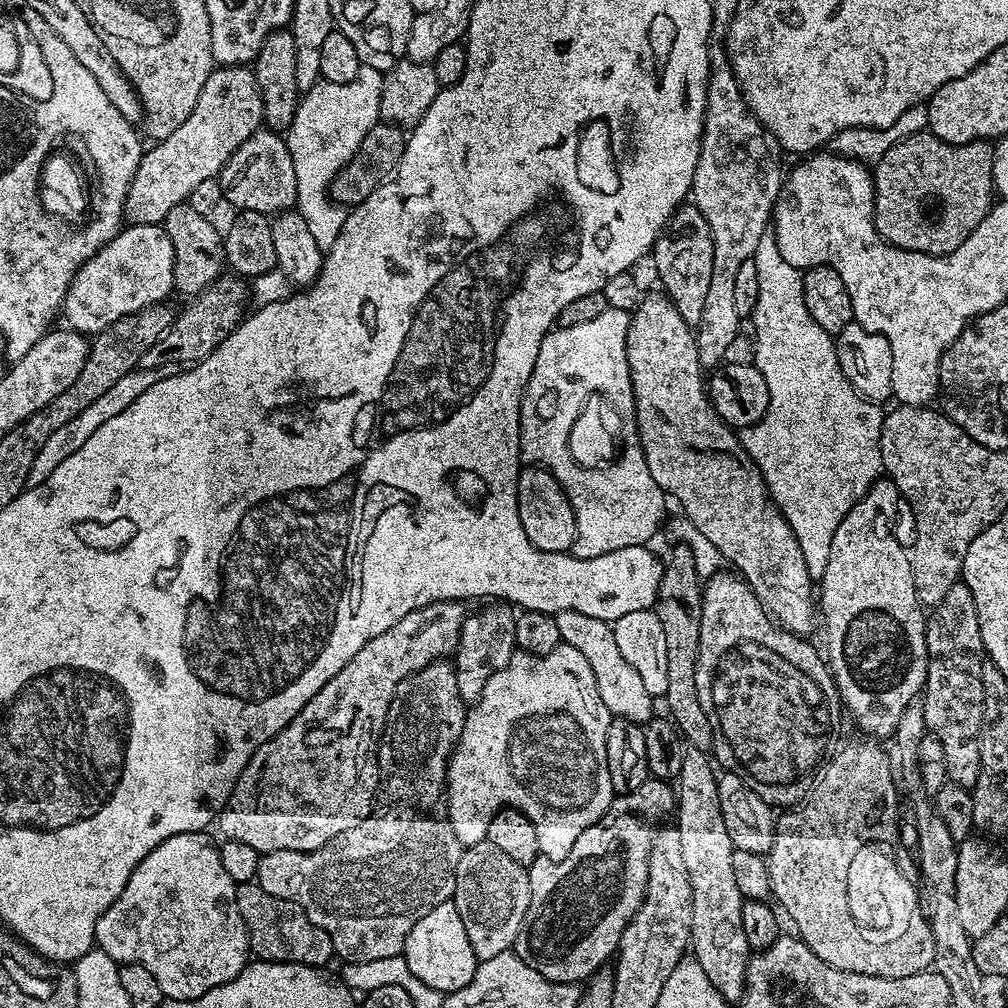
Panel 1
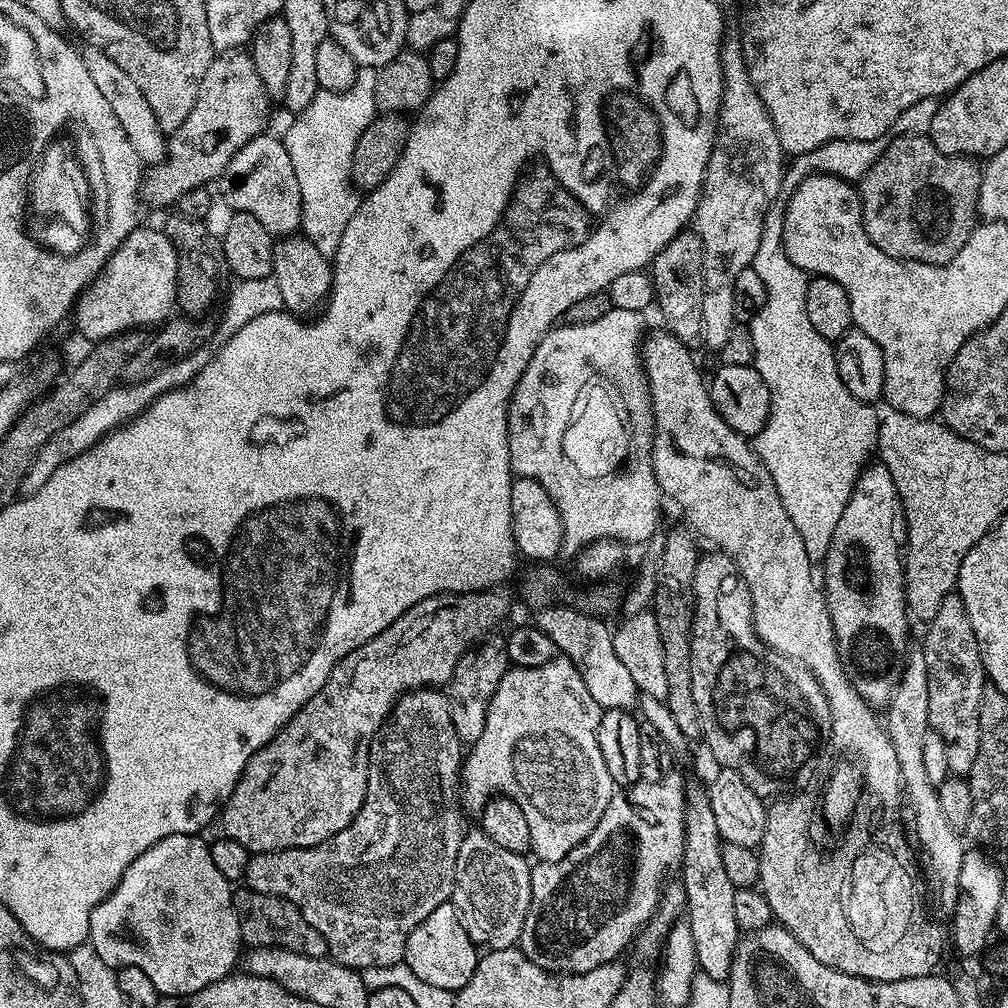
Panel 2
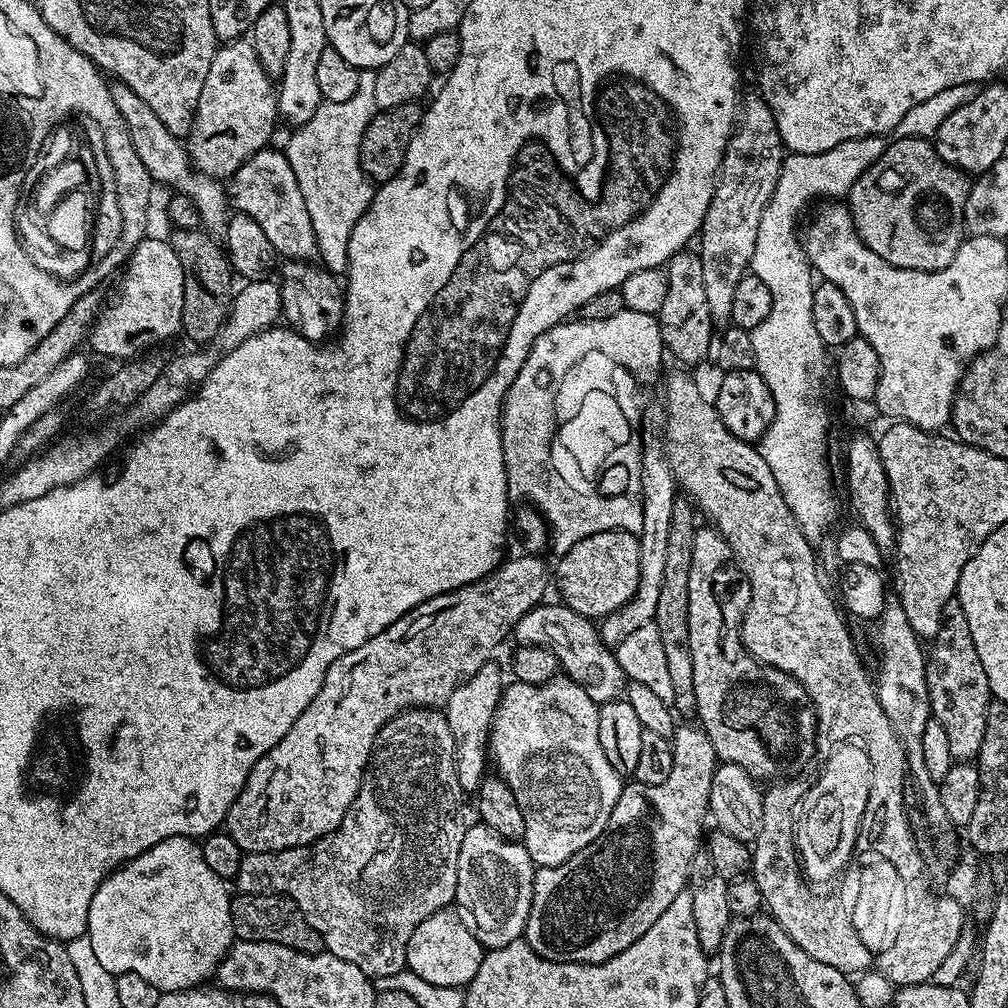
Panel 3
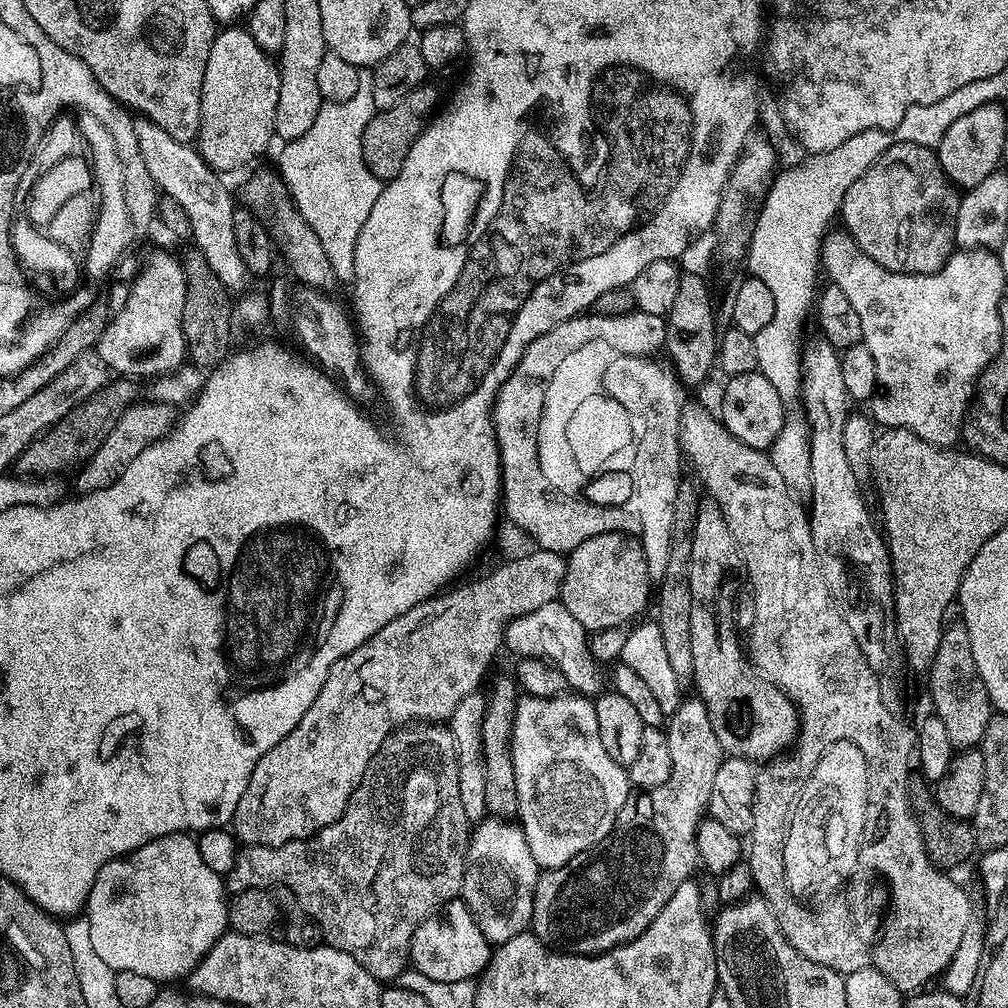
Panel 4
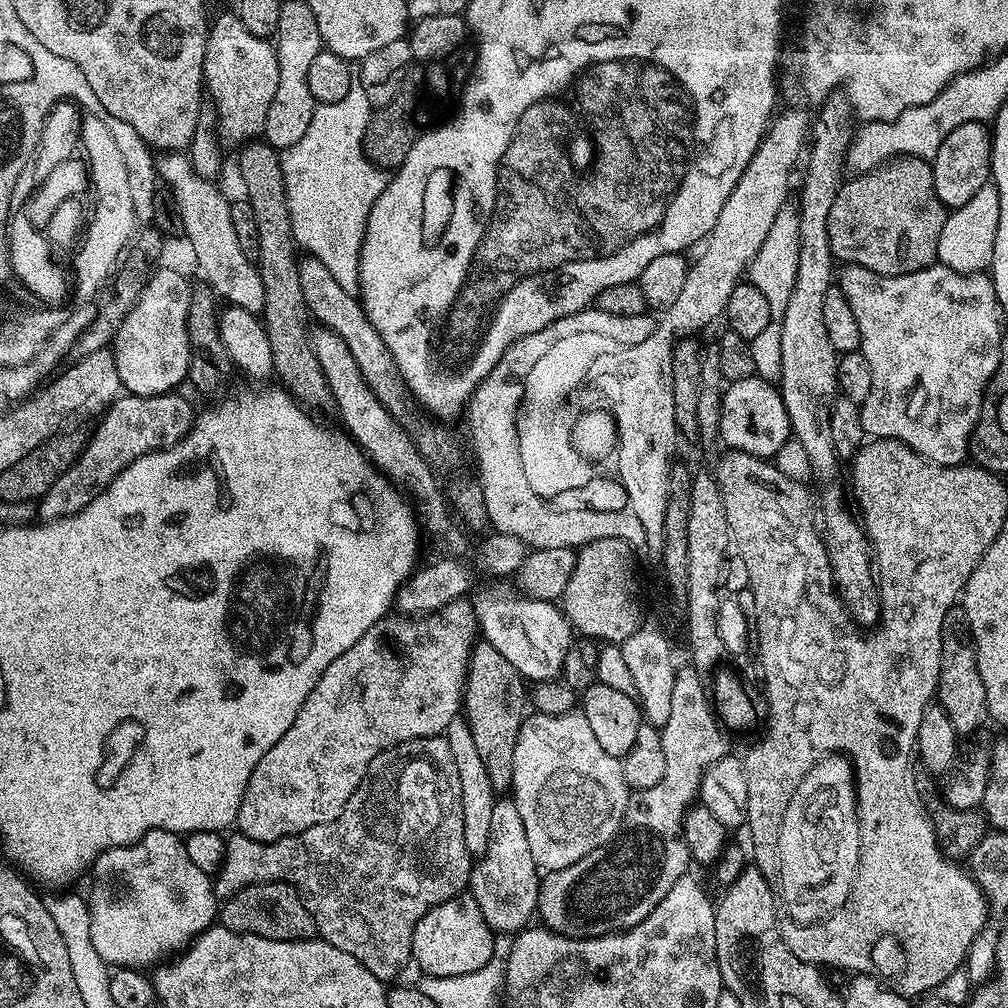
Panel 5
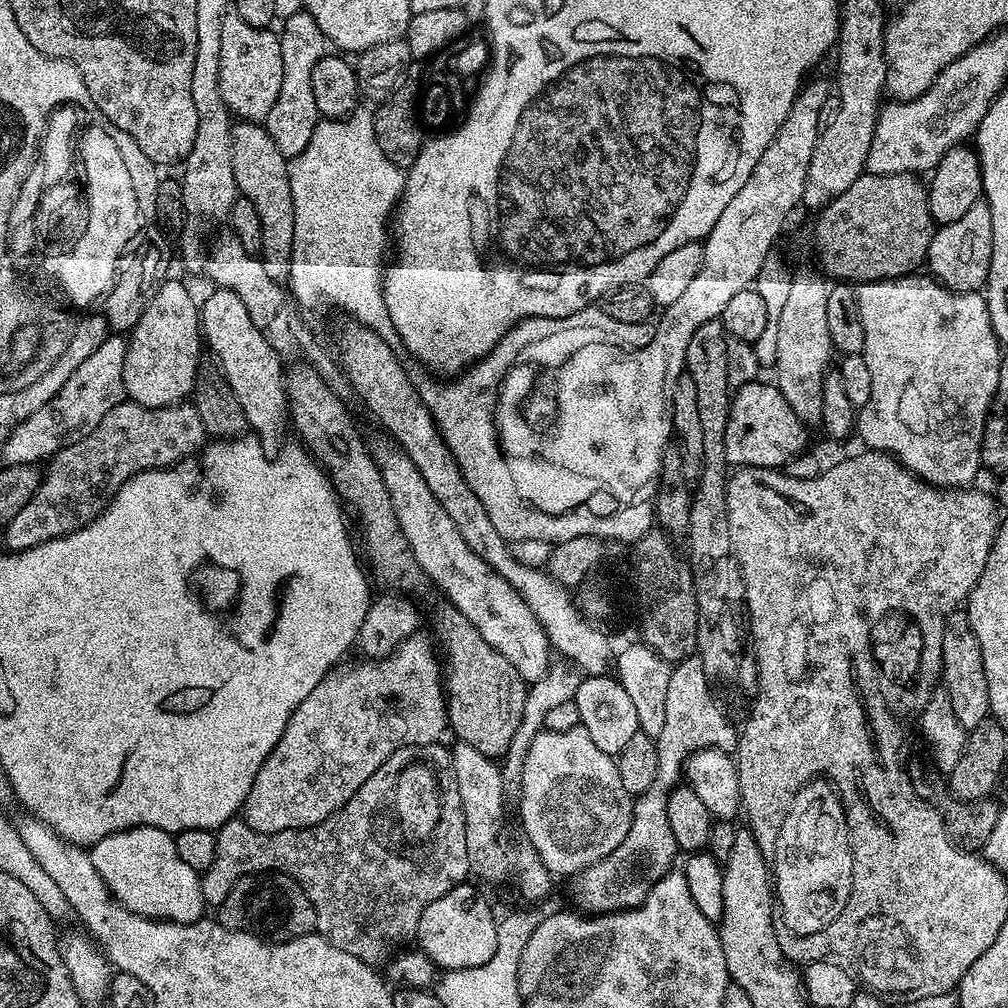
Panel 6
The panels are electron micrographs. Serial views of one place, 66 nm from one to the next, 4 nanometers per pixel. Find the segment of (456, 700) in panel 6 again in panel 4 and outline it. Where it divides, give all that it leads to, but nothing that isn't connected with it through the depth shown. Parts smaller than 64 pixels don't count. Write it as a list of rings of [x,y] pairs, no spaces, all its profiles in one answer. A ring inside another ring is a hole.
[[[511,675],[500,676],[492,684],[492,693],[487,693],[486,707],[484,709],[484,721],[482,722],[482,746],[484,747],[484,773],[488,781],[486,782],[486,806],[485,813],[489,817],[505,822],[511,821],[520,811],[518,794],[516,793],[516,779],[514,778],[514,768],[512,766],[512,754],[510,751],[510,741],[512,739],[512,718],[516,715],[516,701],[518,699],[518,684]]]

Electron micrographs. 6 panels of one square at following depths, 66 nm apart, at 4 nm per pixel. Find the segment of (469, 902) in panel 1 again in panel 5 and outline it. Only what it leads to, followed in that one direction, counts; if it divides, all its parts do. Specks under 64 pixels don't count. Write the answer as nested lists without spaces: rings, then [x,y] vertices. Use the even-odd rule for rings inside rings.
[[[497,799],[490,814],[488,849],[473,863],[470,877],[470,894],[478,902],[493,933],[515,934],[531,921],[528,920],[531,916],[533,919],[537,915],[541,879],[534,854],[530,854],[530,842],[526,842],[526,826],[515,799]]]

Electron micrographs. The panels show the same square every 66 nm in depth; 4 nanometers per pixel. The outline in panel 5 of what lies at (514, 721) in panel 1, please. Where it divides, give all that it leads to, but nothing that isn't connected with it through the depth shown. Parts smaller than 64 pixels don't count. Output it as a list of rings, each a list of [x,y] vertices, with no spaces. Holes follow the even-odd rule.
[[[571,710],[557,716],[537,711],[533,715],[529,715],[520,727],[518,742],[514,746],[510,792],[522,814],[526,842],[530,842],[530,854],[534,854],[537,869],[557,872],[578,862],[578,858],[586,858],[586,854],[603,848],[615,838],[628,809],[630,789],[622,778],[620,760],[602,750],[583,711]]]

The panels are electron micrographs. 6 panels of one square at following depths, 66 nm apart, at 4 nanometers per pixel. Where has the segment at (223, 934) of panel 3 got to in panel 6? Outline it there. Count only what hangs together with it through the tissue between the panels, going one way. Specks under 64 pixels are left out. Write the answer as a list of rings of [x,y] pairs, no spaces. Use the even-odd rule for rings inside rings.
[[[145,824],[140,828],[127,828],[124,832],[115,832],[91,845],[88,857],[90,862],[94,862],[94,870],[102,874],[102,882],[106,882],[112,892],[112,899],[134,914],[148,916],[152,920],[173,920],[176,924],[192,924],[205,915],[201,873],[190,870],[190,865],[178,858],[178,846],[173,833]]]

